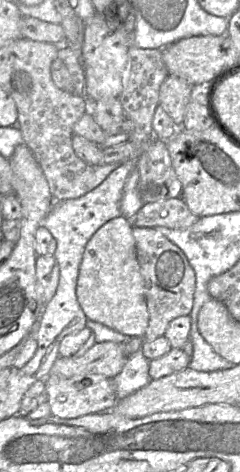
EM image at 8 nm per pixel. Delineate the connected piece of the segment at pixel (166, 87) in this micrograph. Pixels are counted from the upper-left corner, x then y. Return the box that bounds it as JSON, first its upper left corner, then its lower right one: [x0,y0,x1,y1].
[159,75,192,127]

